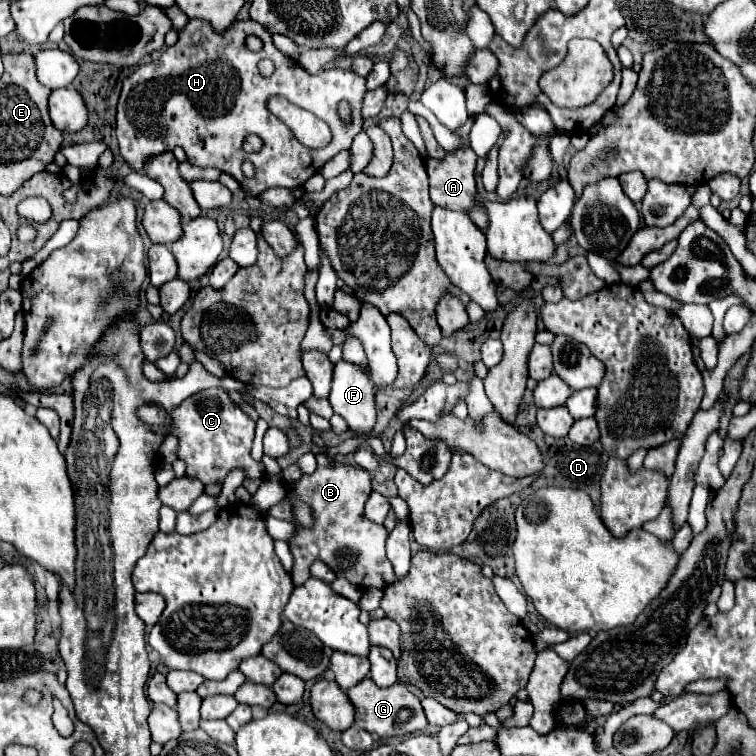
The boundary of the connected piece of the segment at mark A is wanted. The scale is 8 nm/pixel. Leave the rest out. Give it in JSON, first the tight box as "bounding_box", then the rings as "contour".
{"bounding_box":[428,148,488,228],"contour":[[[472,148],[468,150],[454,150],[448,152],[440,162],[428,162],[428,176],[430,176],[430,198],[434,206],[460,210],[470,216],[470,220],[480,228],[488,228],[488,212],[476,204],[476,182],[474,182],[474,168],[476,168],[476,154]]]}

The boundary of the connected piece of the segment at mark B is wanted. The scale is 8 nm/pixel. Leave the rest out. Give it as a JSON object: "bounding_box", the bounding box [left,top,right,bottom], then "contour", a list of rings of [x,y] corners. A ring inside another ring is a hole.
{"bounding_box":[268,456,394,588],"contour":[[[318,456],[318,468],[314,474],[302,474],[298,482],[284,484],[286,486],[286,498],[272,506],[268,514],[272,514],[278,520],[286,520],[294,524],[294,536],[288,540],[290,552],[294,556],[294,568],[290,572],[294,586],[300,586],[310,576],[310,562],[317,560],[326,562],[330,566],[336,566],[338,576],[346,576],[352,584],[362,588],[388,588],[394,584],[394,570],[386,558],[386,538],[388,532],[382,524],[374,524],[364,518],[364,504],[372,492],[370,486],[370,474],[356,466],[344,466],[328,464],[328,456]],[[292,498],[302,500],[312,510],[312,526],[304,528],[294,518],[294,506]]]}

